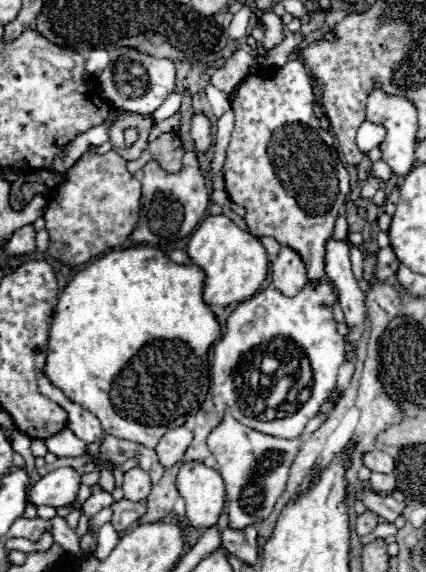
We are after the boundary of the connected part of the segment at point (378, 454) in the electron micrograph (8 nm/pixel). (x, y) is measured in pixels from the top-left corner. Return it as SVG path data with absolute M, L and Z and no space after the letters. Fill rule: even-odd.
M373 450L373 452L367 452L363 456L363 462L365 466L371 470L371 472L383 472L383 474L389 474L393 472L393 458L389 454L385 454L383 450Z

